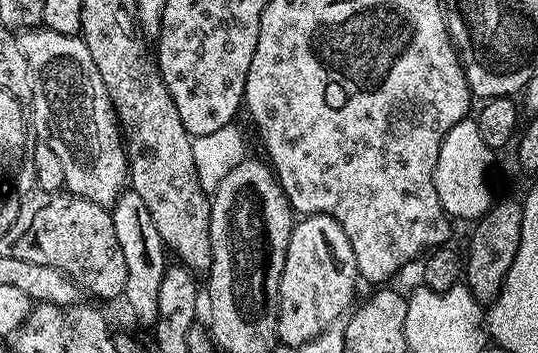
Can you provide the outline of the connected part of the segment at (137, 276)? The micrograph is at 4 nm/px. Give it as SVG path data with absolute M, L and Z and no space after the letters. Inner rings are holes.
M133 188L122 191L122 195L116 199L112 207L112 224L116 228L116 240L120 240L120 248L124 252L124 264L128 264L124 302L134 309L134 314L140 321L153 324L158 319L160 280L164 280L164 272L168 265L165 256L168 256L168 252L160 232L156 232L152 212L148 212L140 192Z

